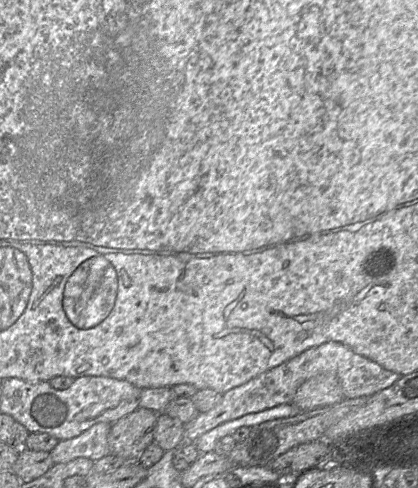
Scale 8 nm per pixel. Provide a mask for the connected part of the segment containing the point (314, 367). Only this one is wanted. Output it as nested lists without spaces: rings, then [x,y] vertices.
[[[329,341],[310,347],[251,381],[223,393],[221,400],[212,409],[200,412],[194,419],[185,423],[185,441],[195,441],[204,433],[227,421],[292,403],[298,387],[308,378],[319,374],[336,375],[347,398],[371,396],[394,384],[401,377],[400,374],[357,354],[347,345]]]

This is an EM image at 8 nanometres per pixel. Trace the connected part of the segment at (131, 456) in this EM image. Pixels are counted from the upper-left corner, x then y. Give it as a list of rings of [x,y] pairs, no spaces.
[[[139,407],[112,423],[108,435],[111,453],[129,461],[139,461],[145,449],[154,442],[154,431],[161,413]]]

